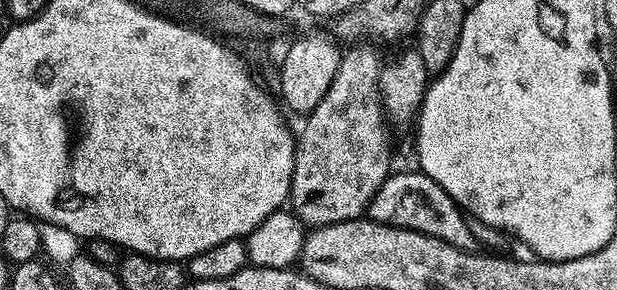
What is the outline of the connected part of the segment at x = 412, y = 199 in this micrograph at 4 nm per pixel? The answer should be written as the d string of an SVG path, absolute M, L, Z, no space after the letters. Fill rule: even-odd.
M421 171L415 173L392 172L390 177L371 200L370 220L382 225L392 225L398 229L408 229L441 239L466 253L478 253L481 246L466 226L466 219L455 201L436 181L426 177Z

